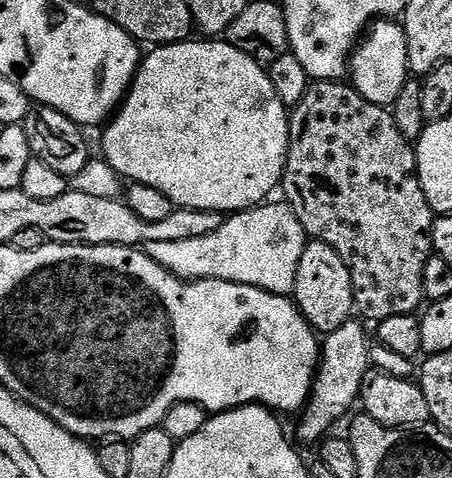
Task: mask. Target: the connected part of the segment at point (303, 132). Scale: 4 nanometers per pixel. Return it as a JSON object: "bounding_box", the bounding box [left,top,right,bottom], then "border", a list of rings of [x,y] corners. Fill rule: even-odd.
{"bounding_box":[280,79,435,325],"border":[[[322,79],[310,82],[307,93],[303,93],[303,101],[299,101],[297,107],[292,108],[289,117],[289,152],[285,162],[285,173],[281,176],[280,190],[285,190],[284,202],[293,211],[293,215],[303,225],[306,236],[310,240],[326,243],[343,257],[343,265],[351,273],[351,285],[353,286],[353,306],[356,314],[362,320],[370,319],[373,325],[379,324],[387,317],[396,315],[411,315],[426,302],[423,273],[424,266],[430,256],[433,255],[433,220],[435,212],[423,193],[420,181],[417,180],[417,152],[414,144],[399,133],[399,125],[395,125],[392,110],[375,105],[367,101],[348,82]]]}

